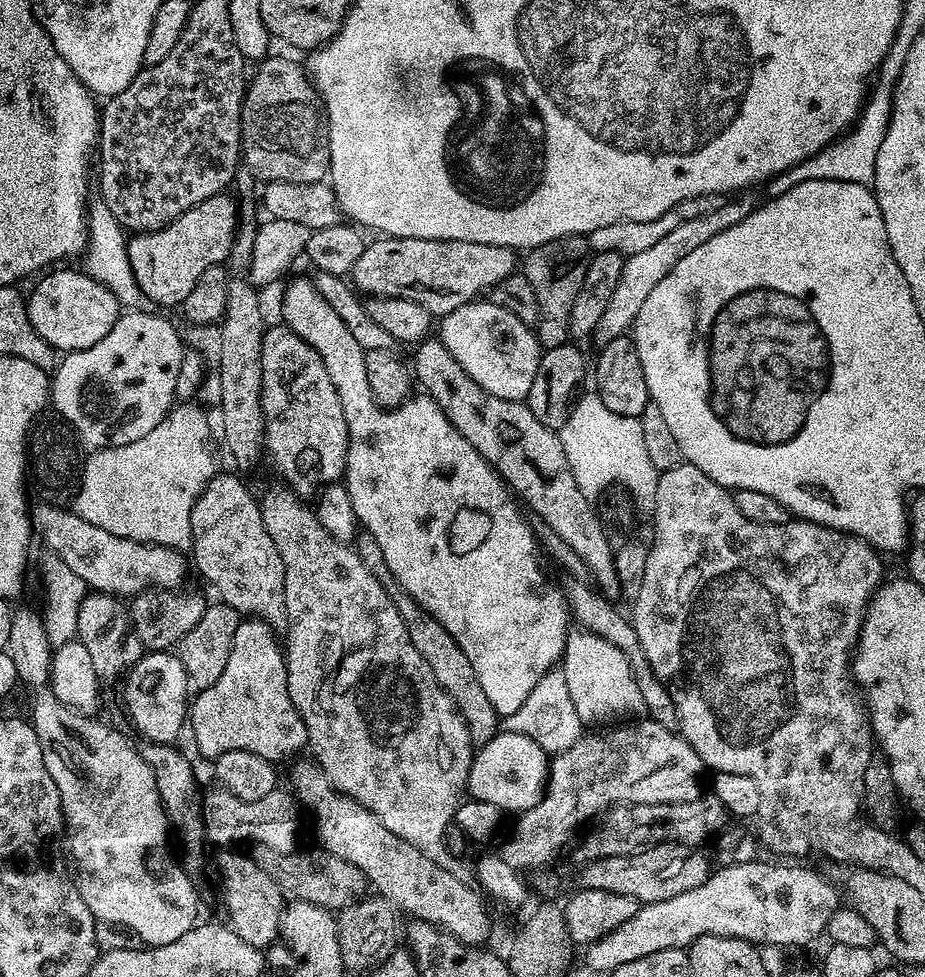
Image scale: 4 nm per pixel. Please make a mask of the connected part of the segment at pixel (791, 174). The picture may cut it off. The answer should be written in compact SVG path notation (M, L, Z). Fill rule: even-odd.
M880 74L875 77L864 106L860 110L860 119L856 121L851 131L843 138L826 145L818 154L806 158L801 164L795 164L793 168L788 168L785 172L773 176L766 184L767 195L769 197L781 196L796 184L814 182L815 180L871 185L878 162L878 150L882 147L882 138L886 138L888 117L891 115L890 80L888 84L887 78Z

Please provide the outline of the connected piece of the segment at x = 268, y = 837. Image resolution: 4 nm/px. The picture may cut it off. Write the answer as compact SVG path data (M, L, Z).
M215 786L203 793L204 835L218 846L236 846L239 840L252 840L253 845L264 844L279 852L295 852L296 831L300 828L300 816L296 813L298 801L291 791L275 790L258 801L243 801L226 787Z

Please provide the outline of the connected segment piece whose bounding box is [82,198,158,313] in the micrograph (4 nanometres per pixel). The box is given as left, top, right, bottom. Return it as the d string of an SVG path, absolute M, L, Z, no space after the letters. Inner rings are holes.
M91 199L86 206L88 217L88 236L86 247L82 256L83 271L95 281L102 282L125 311L152 313L157 311L158 306L148 298L142 288L138 286L136 272L129 264L127 247L127 235L113 214L106 206L104 200Z

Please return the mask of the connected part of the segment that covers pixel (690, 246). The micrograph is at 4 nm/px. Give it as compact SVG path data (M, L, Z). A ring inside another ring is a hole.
M748 194L741 195L739 198L725 199L722 210L714 210L710 214L690 218L690 222L682 222L682 226L670 230L670 234L666 234L666 238L662 238L654 246L649 246L647 250L627 257L622 266L622 278L618 278L618 286L614 290L614 295L606 305L606 311L602 313L602 322L598 322L596 327L594 340L597 340L597 345L603 346L614 338L625 335L636 323L638 310L642 310L650 290L654 290L654 286L658 286L658 282L662 282L662 278L666 278L666 274L670 274L670 270L674 270L674 266L678 266L678 262L682 262L686 254L698 250L702 242L710 242L714 234L722 230L730 230L730 226L738 226L742 218L752 213L753 207L754 201L748 197ZM740 198L741 200L736 200Z

